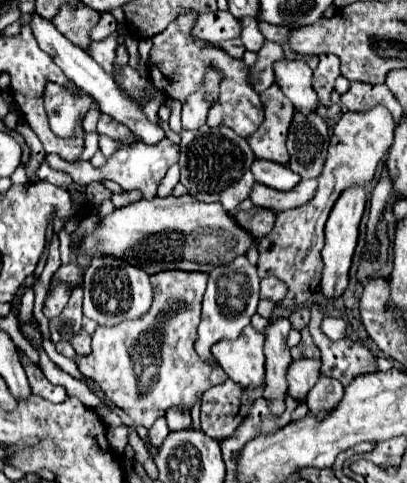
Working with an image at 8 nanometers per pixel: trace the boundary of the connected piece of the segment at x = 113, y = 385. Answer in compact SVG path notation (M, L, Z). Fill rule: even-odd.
M162 271L154 273L152 277L154 287L154 303L152 309L136 319L136 321L122 321L114 327L98 327L92 335L92 353L88 357L78 357L76 365L86 375L92 377L104 395L114 401L136 425L152 427L158 415L164 415L166 409L178 405L178 407L192 407L196 397L202 395L212 385L224 383L228 377L224 371L218 371L216 367L206 365L194 351L194 339L196 329L200 323L200 307L202 307L202 295L206 289L208 275L206 273L186 273L186 271ZM150 365L156 365L160 371L170 369L170 373L158 373L156 369L146 369Z

